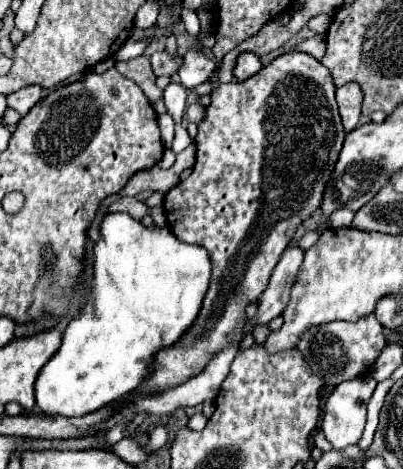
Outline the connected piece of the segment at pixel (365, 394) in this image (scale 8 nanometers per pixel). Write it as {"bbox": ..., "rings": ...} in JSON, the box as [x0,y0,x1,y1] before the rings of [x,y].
{"bbox":[321,374,377,450],"rings":[[[367,374],[367,376],[339,384],[333,390],[333,394],[325,400],[321,430],[323,430],[325,438],[333,444],[333,448],[341,450],[341,448],[347,448],[347,446],[359,442],[359,438],[363,434],[363,426],[365,426],[365,406],[367,406],[367,400],[371,398],[375,386],[377,386],[377,382]]]}

